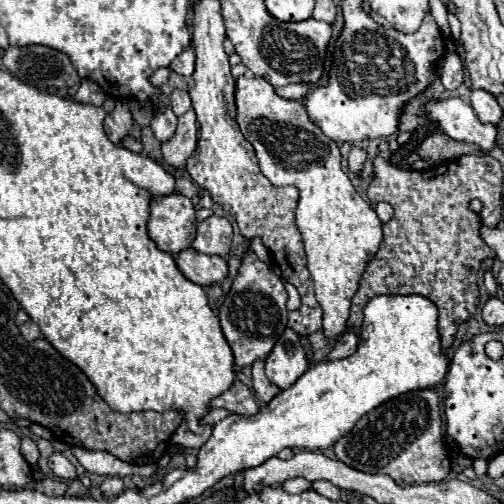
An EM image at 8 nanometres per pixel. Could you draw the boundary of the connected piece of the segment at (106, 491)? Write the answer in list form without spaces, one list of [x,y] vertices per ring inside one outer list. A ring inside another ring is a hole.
[[[108,477],[108,479],[104,479],[102,485],[100,485],[100,491],[102,491],[104,497],[114,497],[114,495],[118,495],[122,489],[124,489],[124,487],[122,487],[122,479],[120,479],[120,477]]]

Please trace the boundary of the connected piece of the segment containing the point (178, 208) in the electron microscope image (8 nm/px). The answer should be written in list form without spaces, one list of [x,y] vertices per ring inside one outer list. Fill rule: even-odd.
[[[180,193],[152,197],[148,235],[158,249],[170,255],[178,255],[182,249],[190,247],[196,235],[192,201]]]

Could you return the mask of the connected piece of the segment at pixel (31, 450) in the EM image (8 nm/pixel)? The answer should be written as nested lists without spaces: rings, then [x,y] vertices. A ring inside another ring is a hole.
[[[24,437],[24,439],[22,439],[22,455],[24,455],[24,459],[26,459],[30,465],[36,465],[36,461],[38,461],[38,457],[40,457],[36,443],[34,443],[30,437]]]

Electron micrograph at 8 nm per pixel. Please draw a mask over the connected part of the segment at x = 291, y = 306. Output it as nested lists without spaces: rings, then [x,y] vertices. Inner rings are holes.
[[[283,282],[283,283],[289,296],[286,303],[286,308],[289,311],[297,310],[301,306],[301,297],[296,287],[289,282]]]

